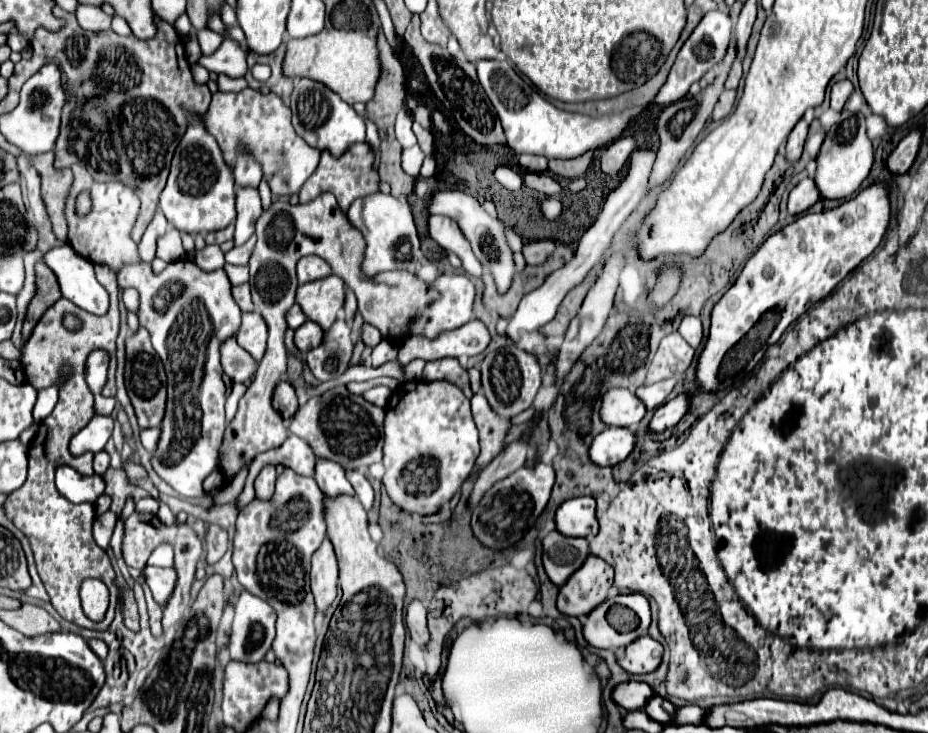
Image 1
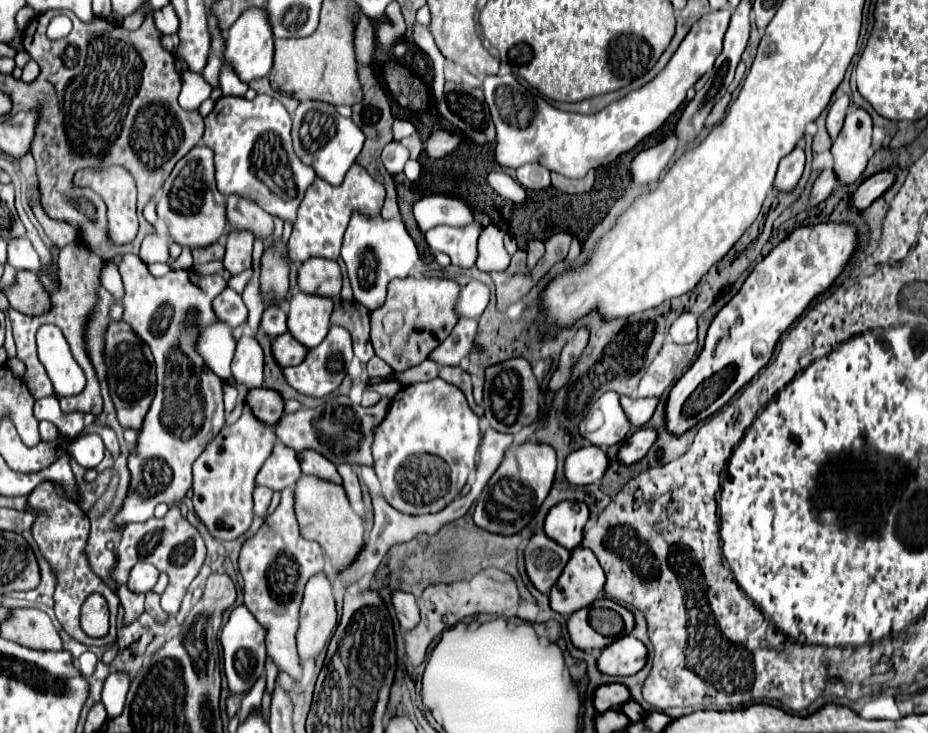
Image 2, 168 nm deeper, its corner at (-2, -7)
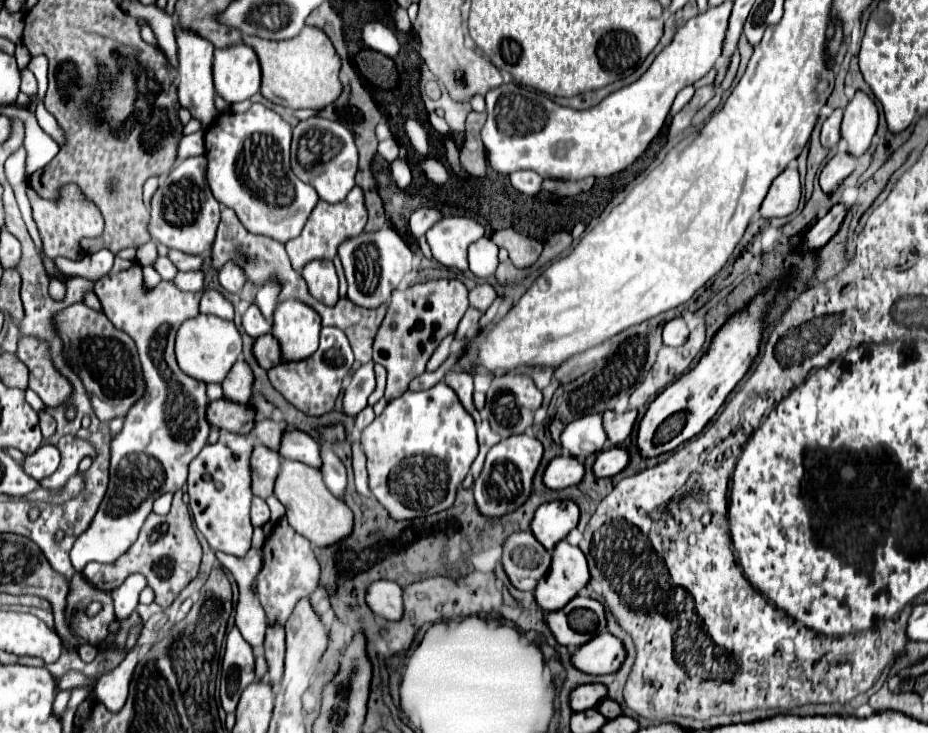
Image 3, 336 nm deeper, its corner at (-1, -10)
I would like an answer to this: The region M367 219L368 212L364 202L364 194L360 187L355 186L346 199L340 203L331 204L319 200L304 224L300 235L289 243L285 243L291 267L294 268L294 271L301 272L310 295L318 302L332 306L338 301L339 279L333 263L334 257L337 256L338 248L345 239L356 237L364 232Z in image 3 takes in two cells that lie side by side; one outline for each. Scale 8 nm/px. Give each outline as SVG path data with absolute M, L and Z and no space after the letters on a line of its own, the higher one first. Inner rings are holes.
M353 187L353 191L340 203L331 204L318 201L312 214L304 224L302 232L289 243L285 243L291 267L294 271L302 272L303 267L318 259L334 260L338 254L338 248L345 239L356 237L364 232L364 226L368 219L368 212L364 202L364 194L360 187Z
M318 259L302 269L310 295L324 305L332 306L339 299L339 279L333 260Z

